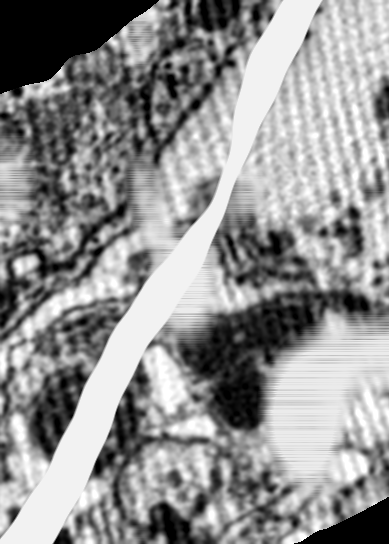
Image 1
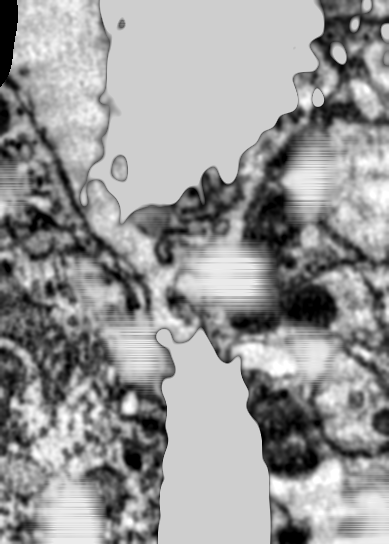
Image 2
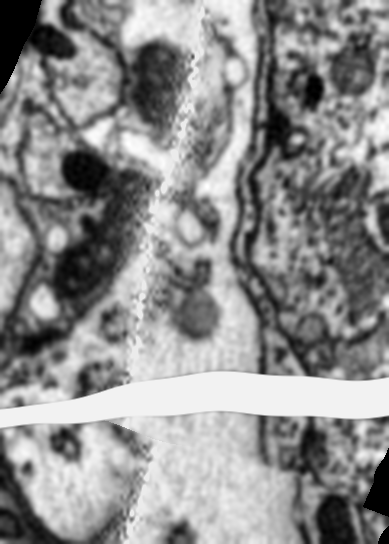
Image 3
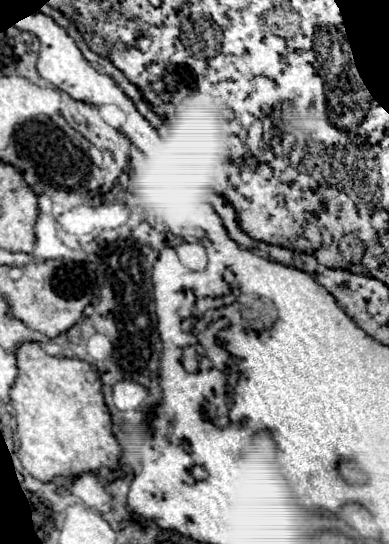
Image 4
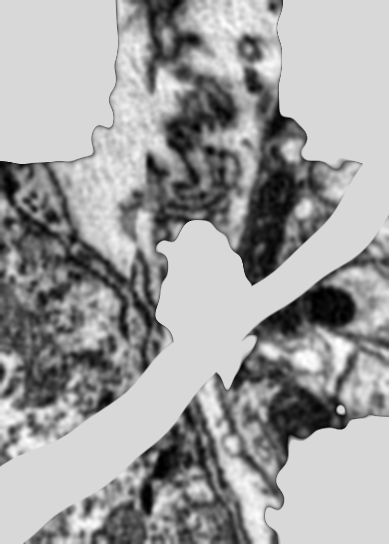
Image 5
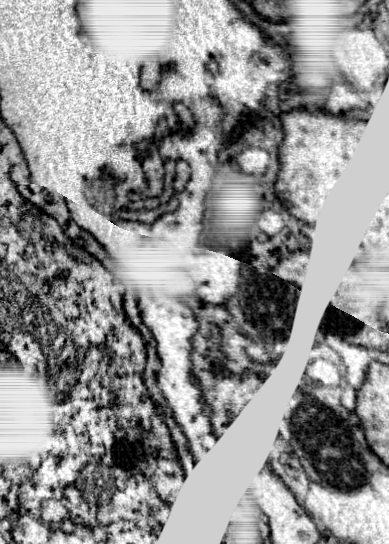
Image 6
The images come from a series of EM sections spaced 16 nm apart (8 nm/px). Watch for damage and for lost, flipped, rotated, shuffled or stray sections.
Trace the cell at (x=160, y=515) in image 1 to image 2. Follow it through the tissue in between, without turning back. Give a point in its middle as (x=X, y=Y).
(x=357, y=415)

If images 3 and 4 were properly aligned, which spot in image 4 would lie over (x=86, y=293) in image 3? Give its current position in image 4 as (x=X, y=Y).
(x=152, y=359)

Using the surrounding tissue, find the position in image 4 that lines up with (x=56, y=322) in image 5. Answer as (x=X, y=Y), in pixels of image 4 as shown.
(x=300, y=188)

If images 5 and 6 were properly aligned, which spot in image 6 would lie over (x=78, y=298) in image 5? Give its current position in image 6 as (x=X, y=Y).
(x=80, y=284)

